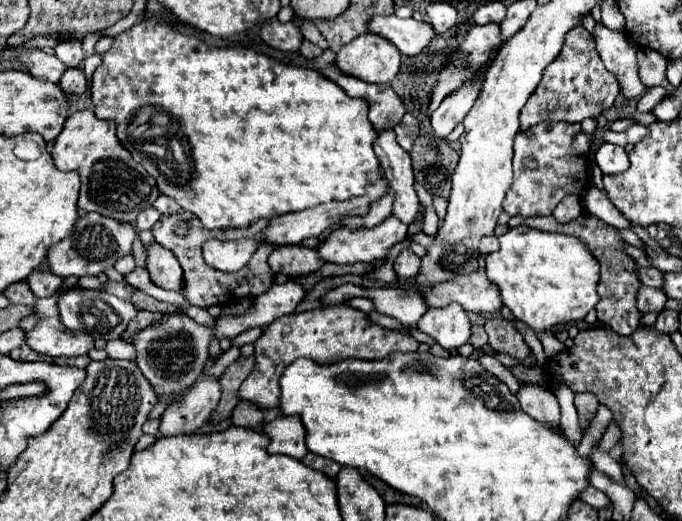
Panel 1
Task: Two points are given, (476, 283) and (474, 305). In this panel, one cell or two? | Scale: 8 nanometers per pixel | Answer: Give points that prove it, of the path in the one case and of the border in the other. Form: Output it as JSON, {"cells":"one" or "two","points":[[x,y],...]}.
{"cells":"one","points":[[476,293]]}

